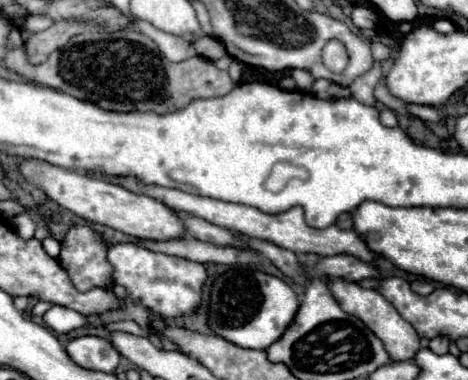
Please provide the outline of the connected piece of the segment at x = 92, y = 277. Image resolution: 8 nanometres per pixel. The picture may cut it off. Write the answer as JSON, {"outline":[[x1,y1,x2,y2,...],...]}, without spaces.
{"outline":[[70,225,68,233,60,241,58,263,60,263,60,267,64,267,72,285,78,291,90,291,94,287,108,289,110,285,114,285,114,279,112,279,112,265,106,261,106,251,108,251,108,241,104,241,92,227]]}

